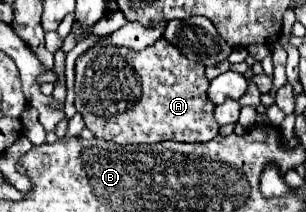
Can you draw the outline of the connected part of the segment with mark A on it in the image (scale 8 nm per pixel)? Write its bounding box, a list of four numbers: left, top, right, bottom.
[75,38,219,144]

